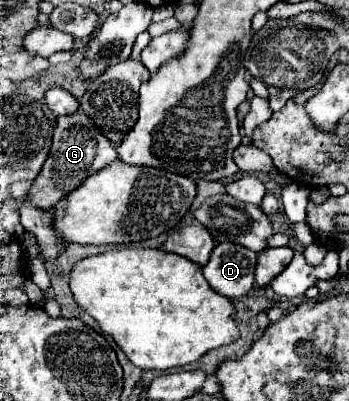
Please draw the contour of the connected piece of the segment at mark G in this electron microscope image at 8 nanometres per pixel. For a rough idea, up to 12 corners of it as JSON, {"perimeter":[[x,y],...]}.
{"perimeter":[[83,111],[57,117],[29,199],[49,211],[117,159]]}

